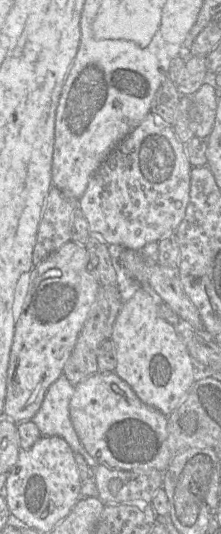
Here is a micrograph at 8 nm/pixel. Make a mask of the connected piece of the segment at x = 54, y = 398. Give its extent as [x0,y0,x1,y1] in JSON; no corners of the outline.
[31,374,98,468]

